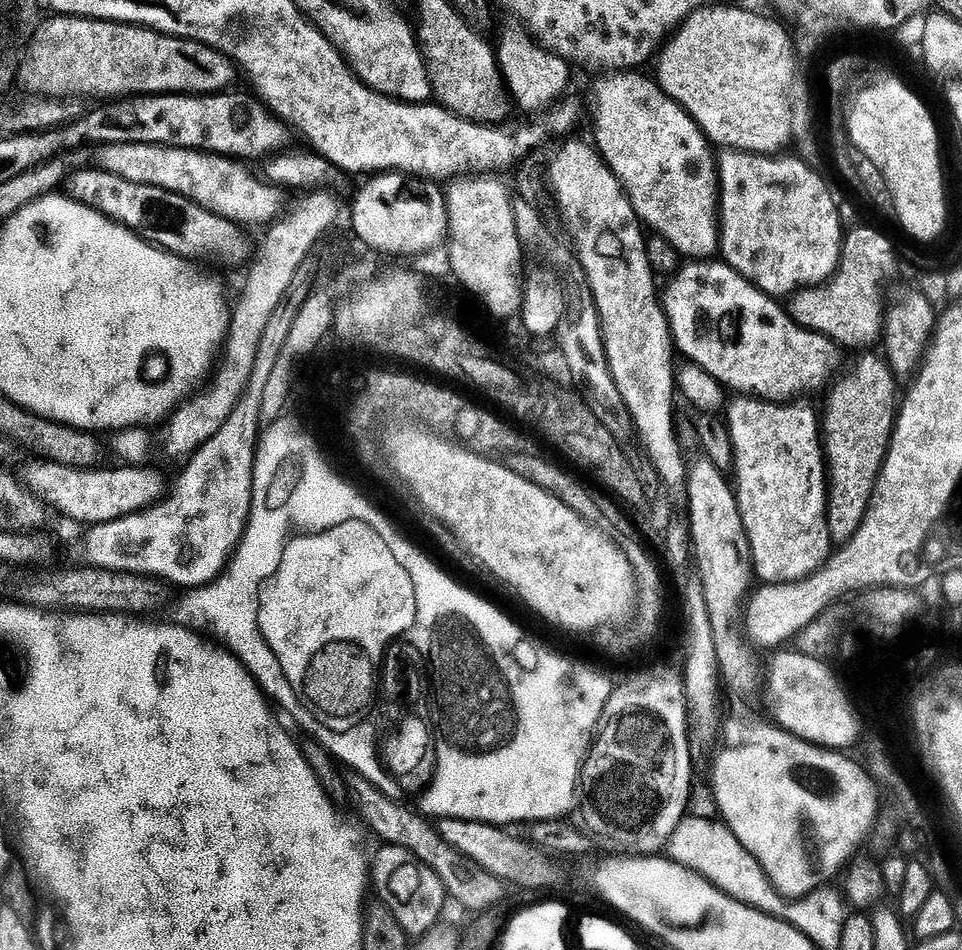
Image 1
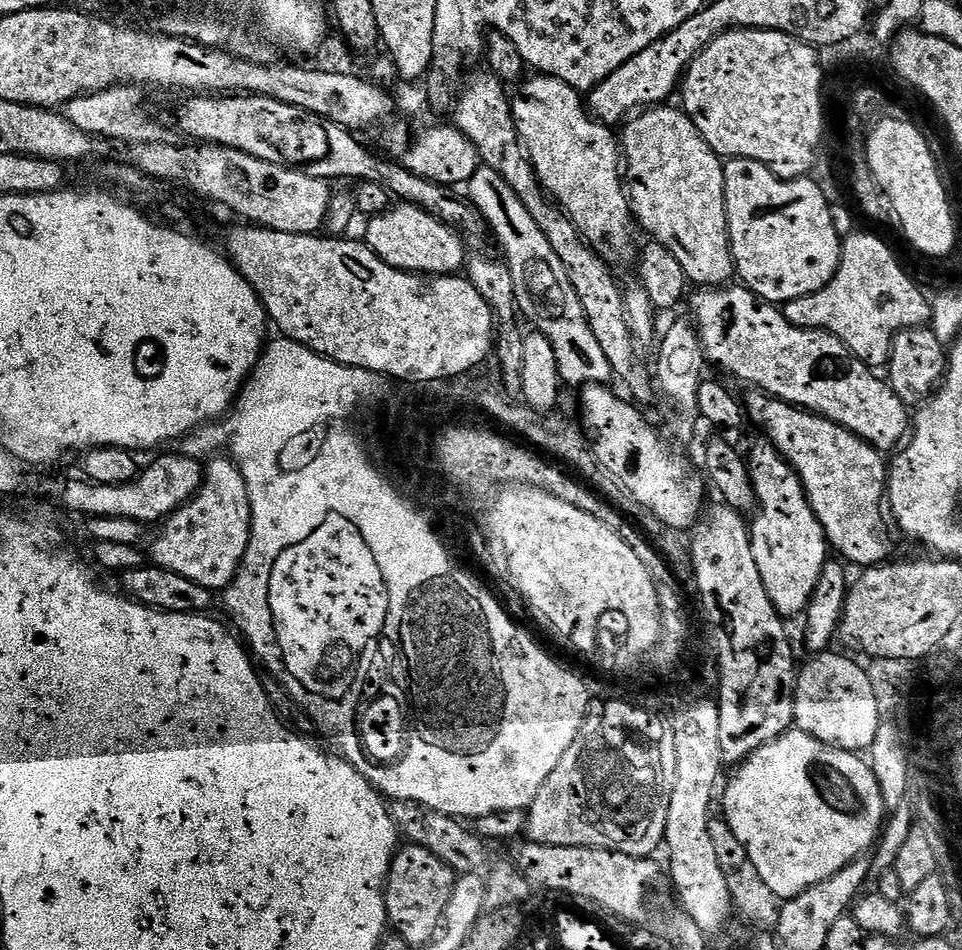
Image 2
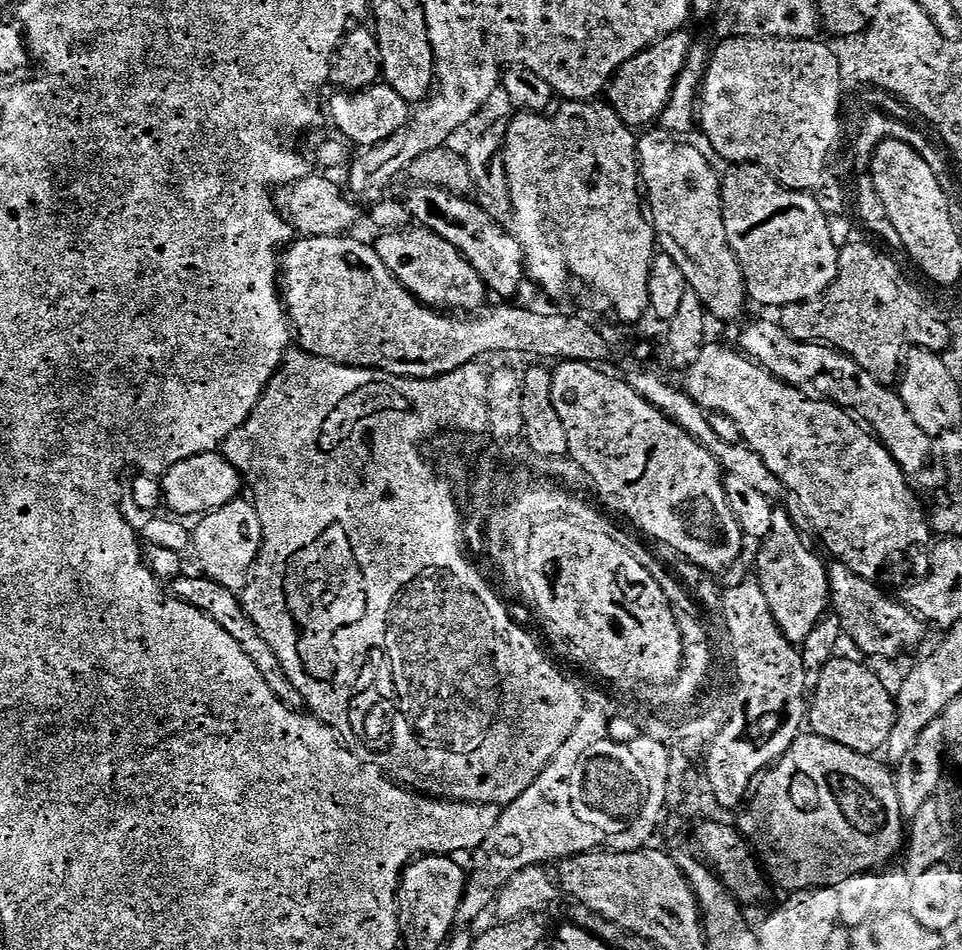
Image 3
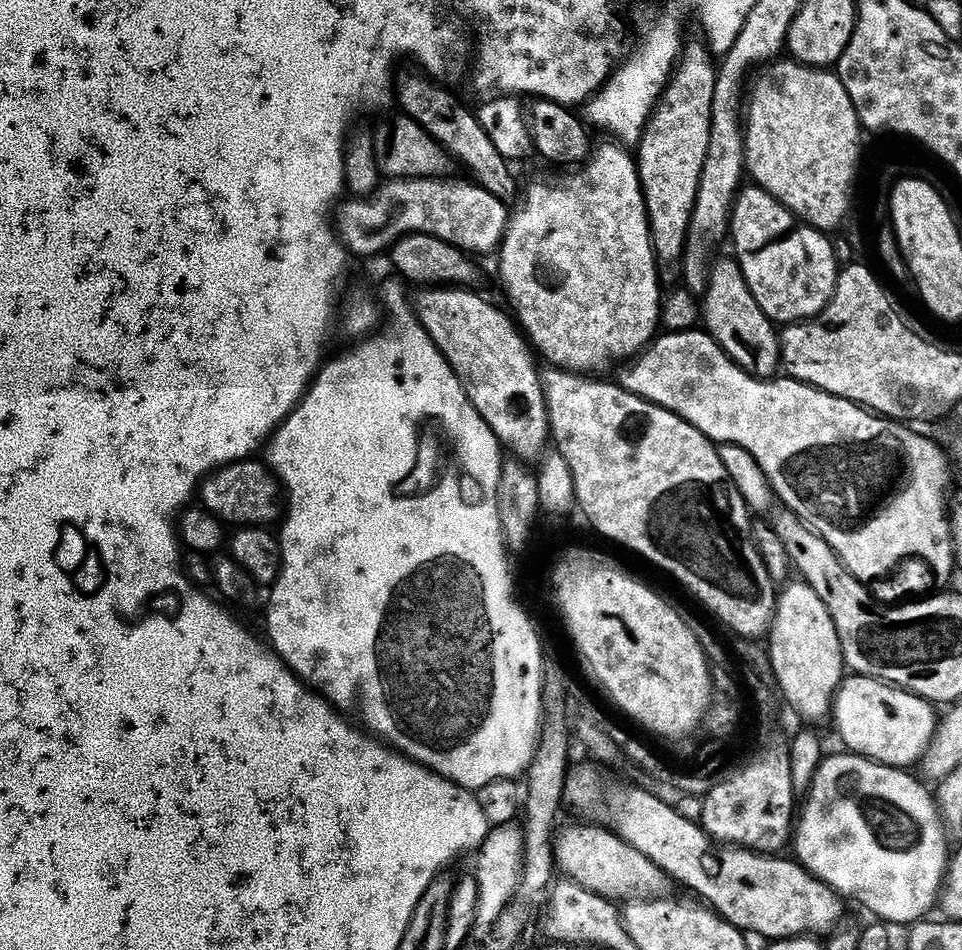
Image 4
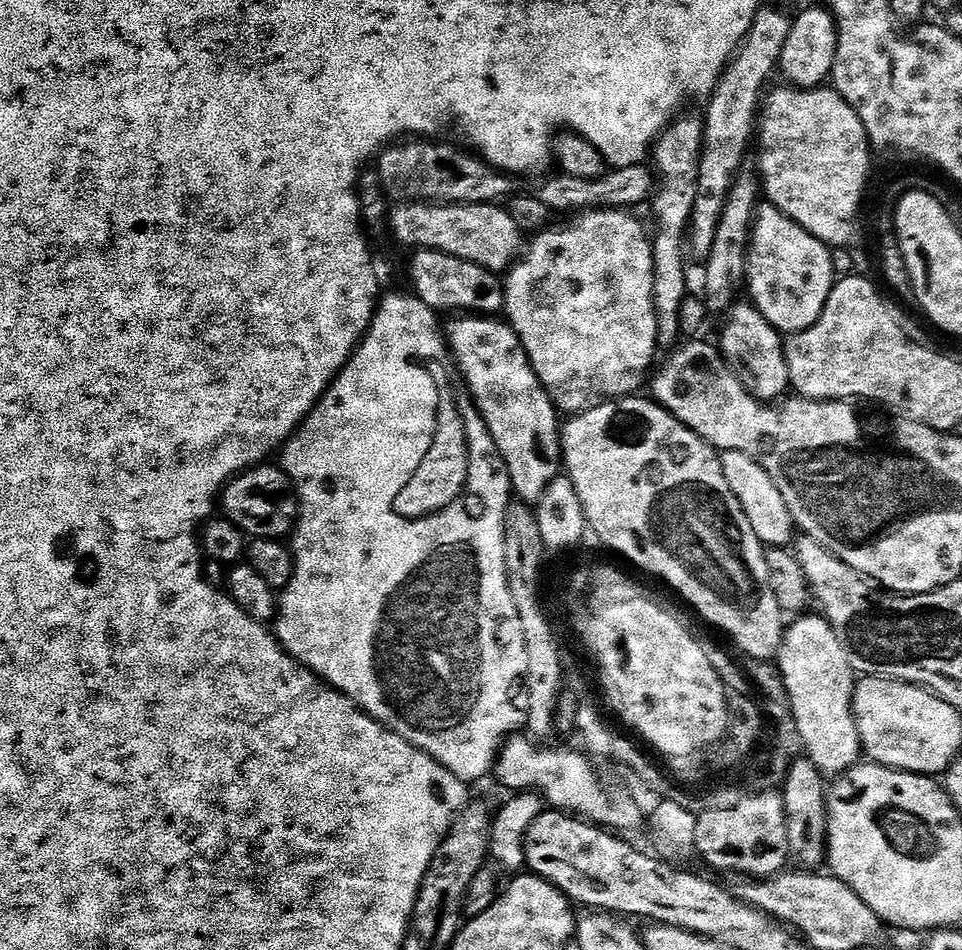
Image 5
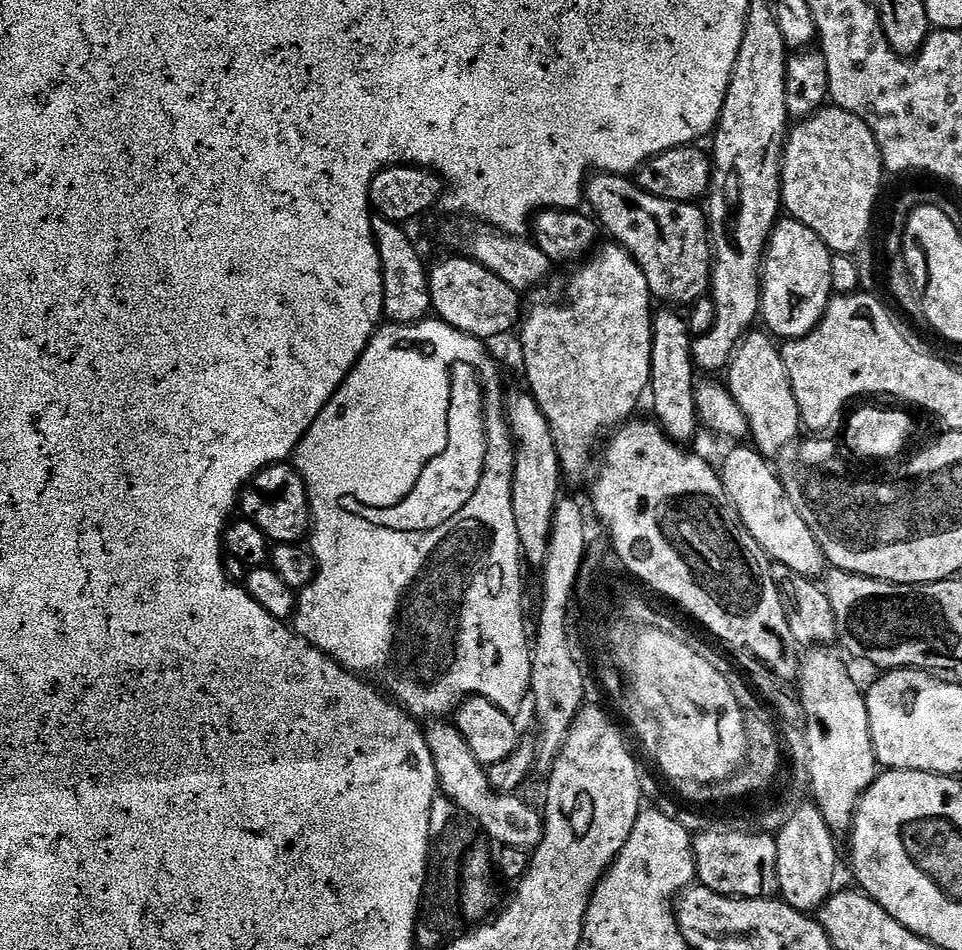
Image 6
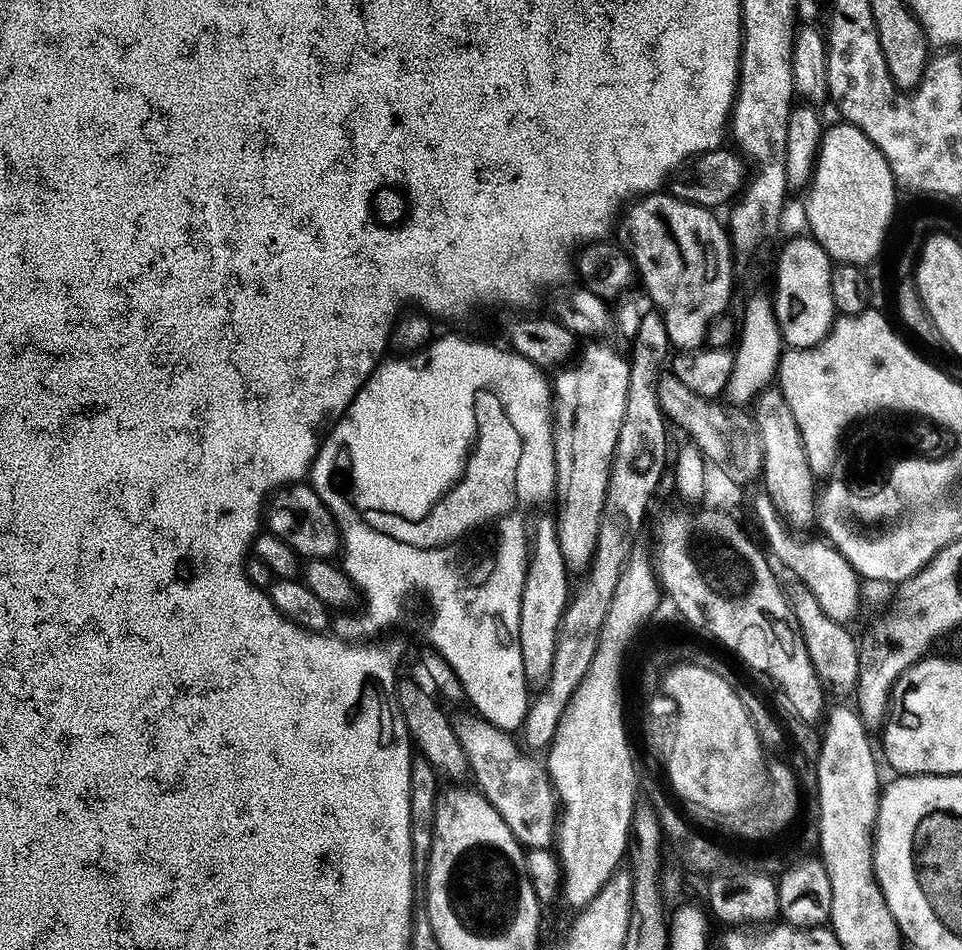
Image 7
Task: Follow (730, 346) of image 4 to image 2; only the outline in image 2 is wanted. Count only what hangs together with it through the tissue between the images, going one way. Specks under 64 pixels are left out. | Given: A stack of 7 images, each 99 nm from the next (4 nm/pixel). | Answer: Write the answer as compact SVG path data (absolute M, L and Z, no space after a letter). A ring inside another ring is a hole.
M650 107L633 115L624 133L619 133L632 215L655 243L666 246L678 258L693 285L724 286L734 276L732 246L728 243L725 161L704 141L684 111L670 107Z

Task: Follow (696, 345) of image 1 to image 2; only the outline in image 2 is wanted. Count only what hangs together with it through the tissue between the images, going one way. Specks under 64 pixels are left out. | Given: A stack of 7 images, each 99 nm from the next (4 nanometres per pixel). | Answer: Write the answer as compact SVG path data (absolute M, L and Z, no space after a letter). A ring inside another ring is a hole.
M704 286L692 296L696 307L694 327L700 337L700 344L707 356L707 363L717 364L724 372L749 380L753 389L766 392L777 400L785 400L795 408L815 412L836 424L843 424L855 436L868 441L881 453L903 441L910 432L910 408L894 394L891 384L883 375L875 376L873 369L859 360L834 334L821 332L818 328L799 328L785 318L777 305L767 303L743 286Z

